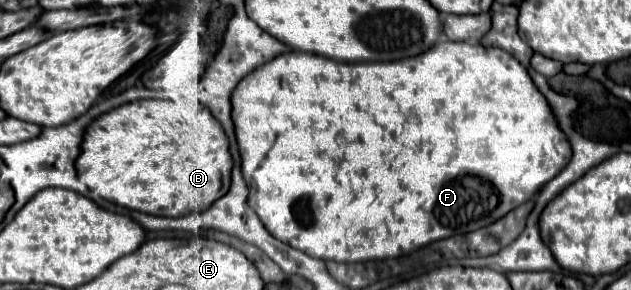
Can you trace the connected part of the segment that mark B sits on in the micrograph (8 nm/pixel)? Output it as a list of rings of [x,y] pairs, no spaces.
[[[157,99],[125,103],[97,117],[85,129],[81,153],[75,159],[79,179],[99,197],[127,209],[163,217],[181,217],[191,211],[205,211],[225,193],[225,189],[229,189],[231,167],[233,161],[227,137],[205,105],[201,109],[181,109],[171,101]]]

